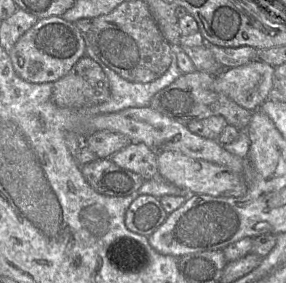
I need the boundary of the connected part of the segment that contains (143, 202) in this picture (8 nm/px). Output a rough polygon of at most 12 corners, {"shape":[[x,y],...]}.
{"shape":[[138,196],[125,225],[149,237],[167,216],[157,197]]}

